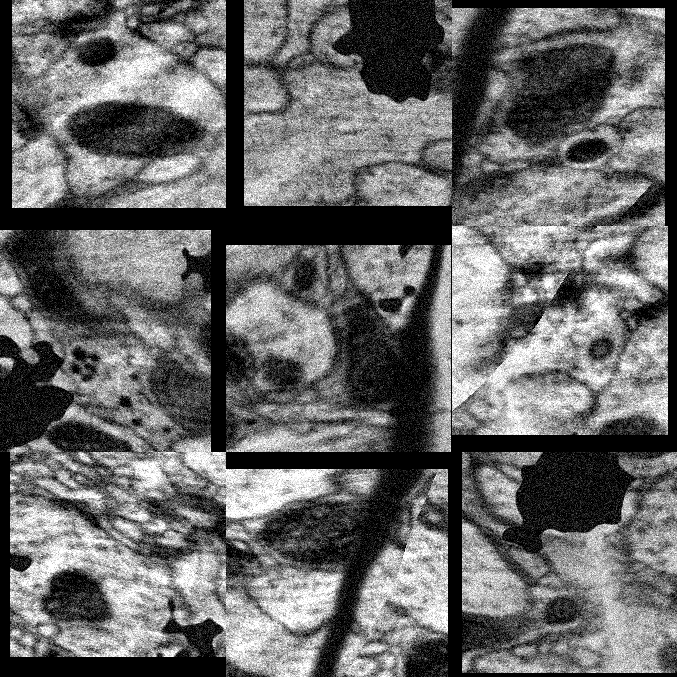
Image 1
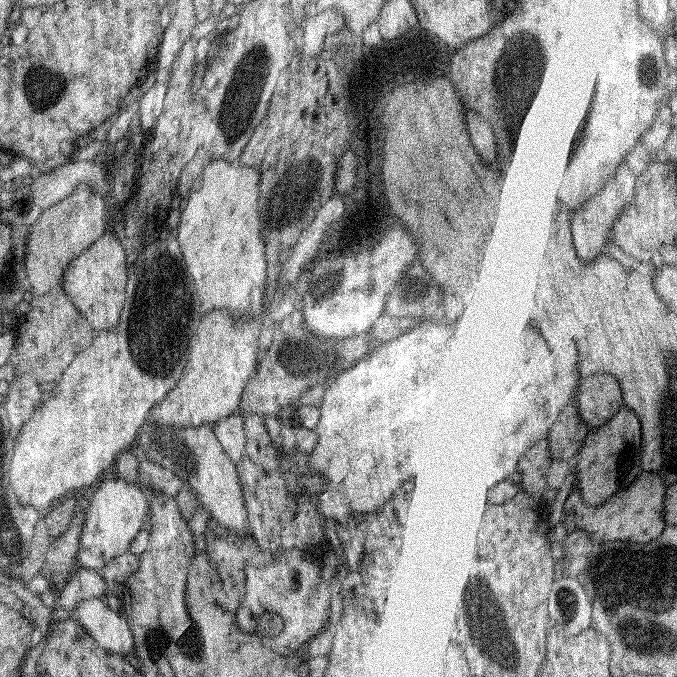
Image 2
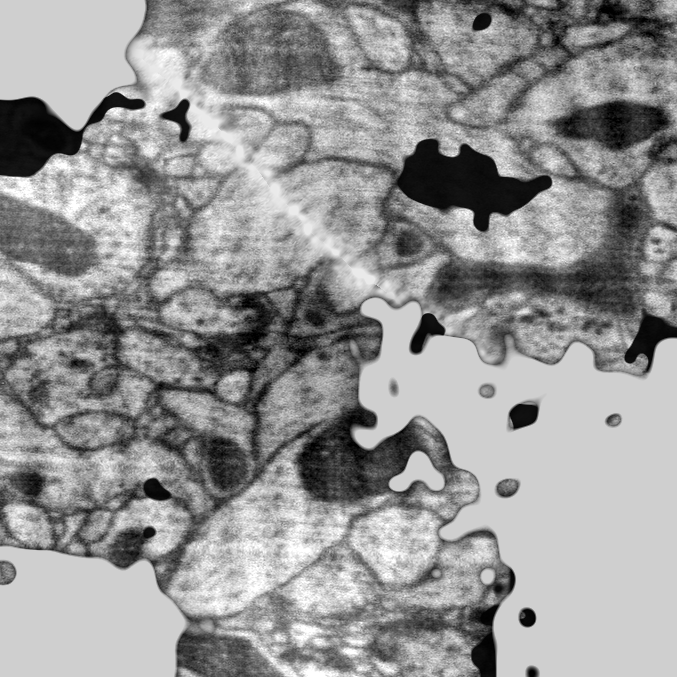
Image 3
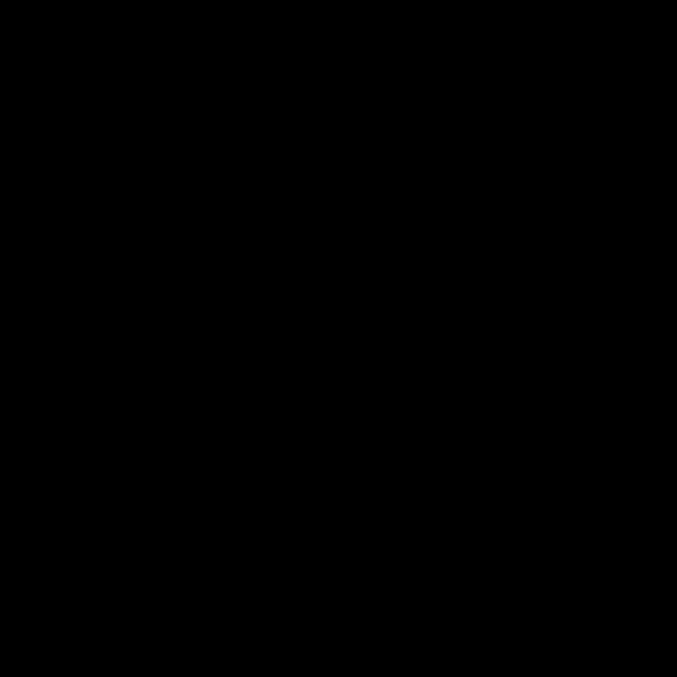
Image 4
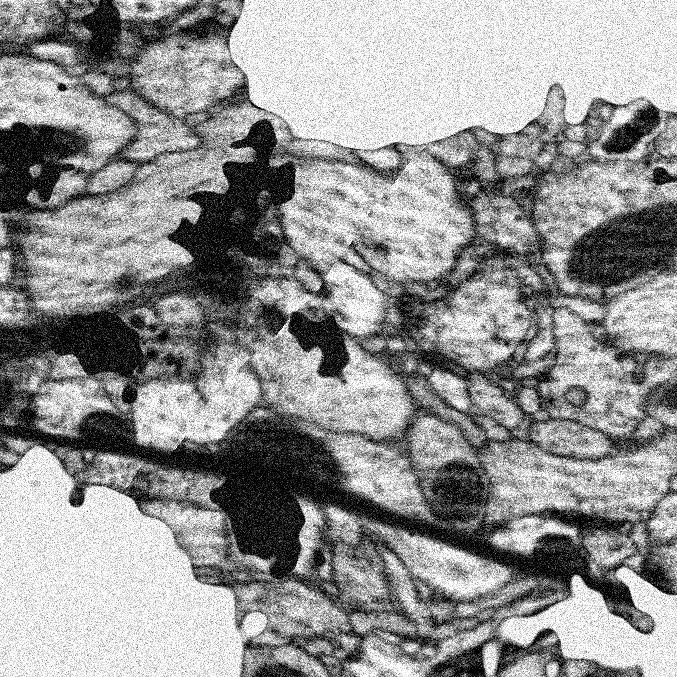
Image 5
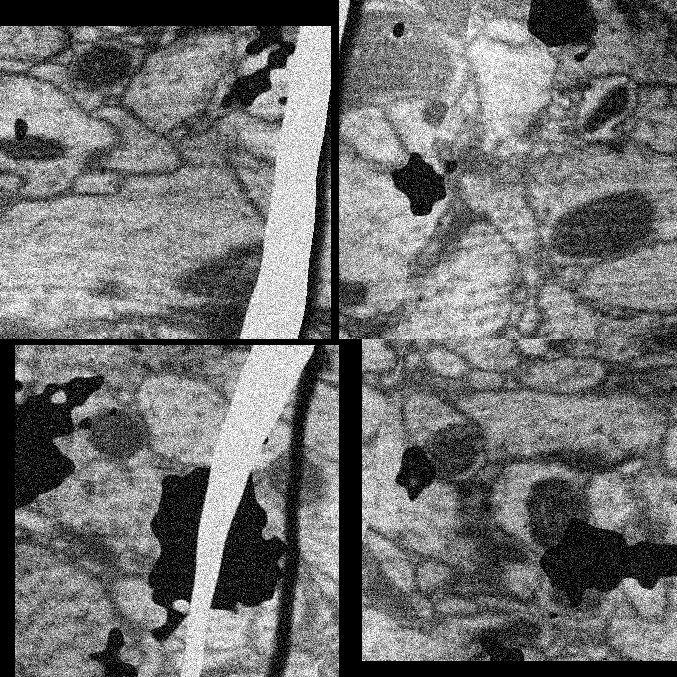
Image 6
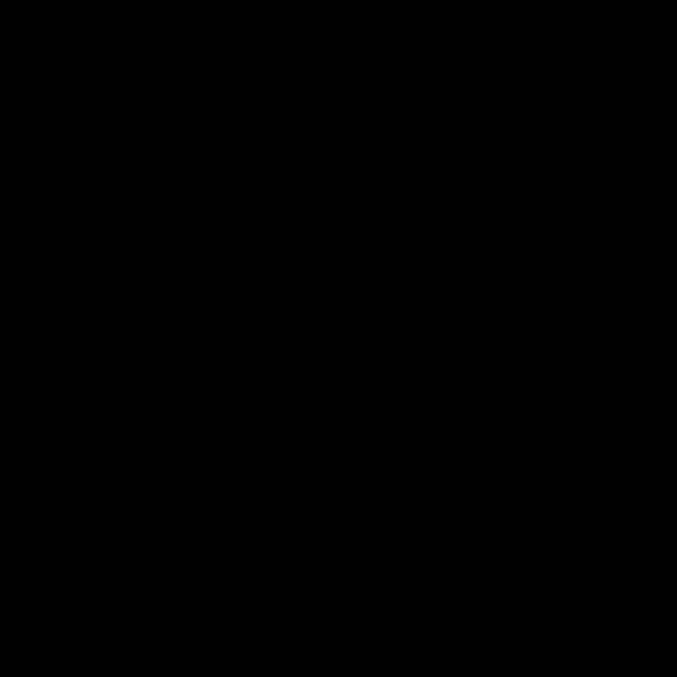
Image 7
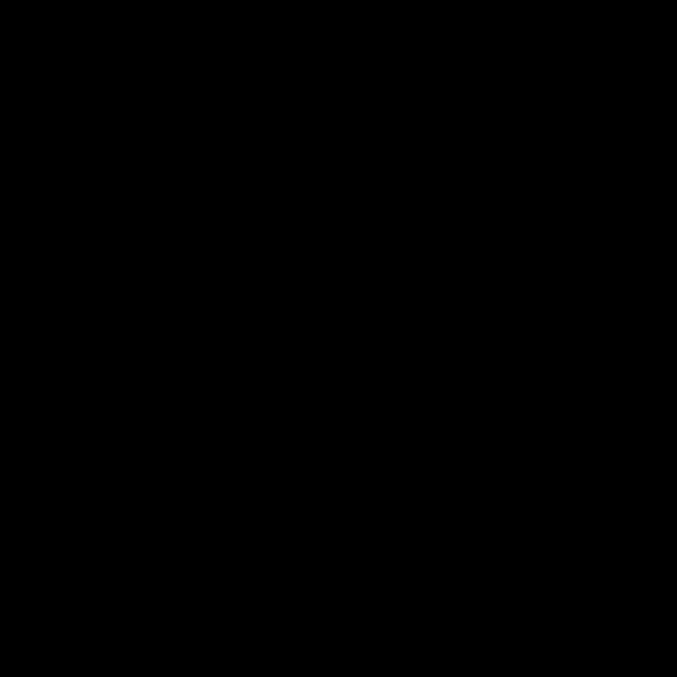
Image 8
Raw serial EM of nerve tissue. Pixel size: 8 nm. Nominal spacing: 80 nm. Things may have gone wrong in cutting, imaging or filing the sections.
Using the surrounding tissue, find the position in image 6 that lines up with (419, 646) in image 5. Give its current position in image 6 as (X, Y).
(414, 616)

